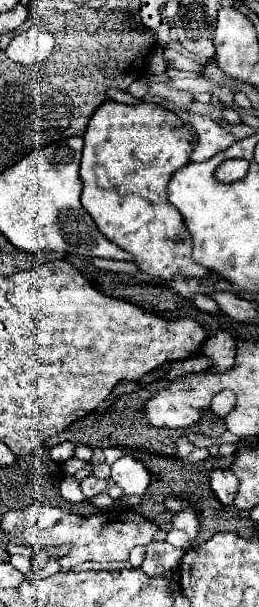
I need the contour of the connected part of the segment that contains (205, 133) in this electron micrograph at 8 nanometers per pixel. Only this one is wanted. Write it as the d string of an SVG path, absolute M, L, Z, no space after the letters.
M189 113L189 123L197 133L197 147L191 153L191 161L207 161L215 153L235 143L235 137L229 131L225 131L217 121L205 115Z

